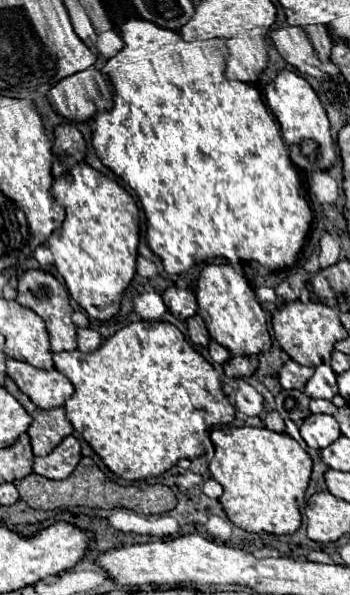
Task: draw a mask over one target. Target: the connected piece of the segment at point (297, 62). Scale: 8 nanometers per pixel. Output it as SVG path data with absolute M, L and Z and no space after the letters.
M282 27L270 33L278 53L300 73L320 77L320 59L302 27Z

